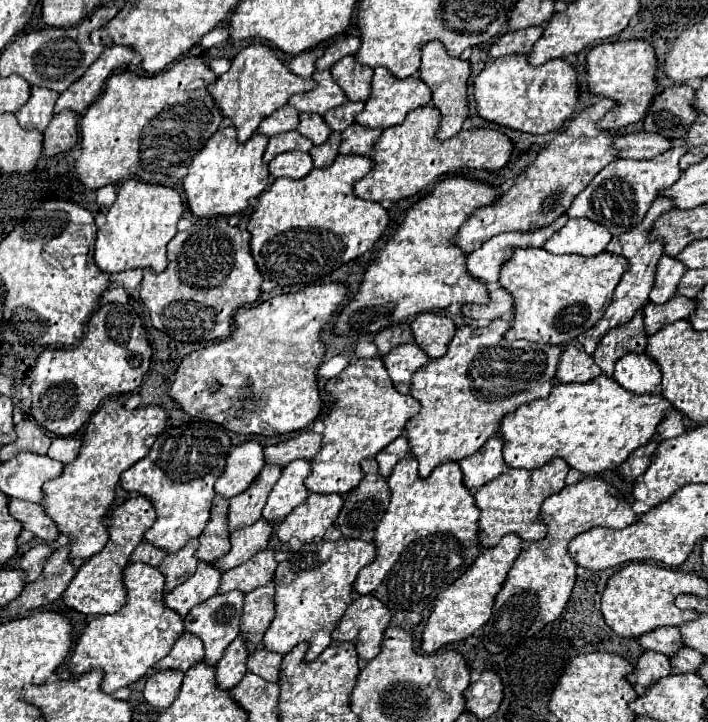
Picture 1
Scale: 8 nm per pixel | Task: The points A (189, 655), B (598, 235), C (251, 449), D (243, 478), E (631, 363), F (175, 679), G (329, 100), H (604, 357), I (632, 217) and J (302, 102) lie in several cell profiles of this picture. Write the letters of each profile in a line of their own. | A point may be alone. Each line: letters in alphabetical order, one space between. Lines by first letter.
A
B
C D
E
F
G J
H
I

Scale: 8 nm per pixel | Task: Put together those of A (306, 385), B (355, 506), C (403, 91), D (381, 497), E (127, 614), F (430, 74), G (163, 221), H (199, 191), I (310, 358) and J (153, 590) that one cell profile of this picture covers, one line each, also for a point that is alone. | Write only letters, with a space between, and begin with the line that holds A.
A I
B D
C
E J
F
G
H

